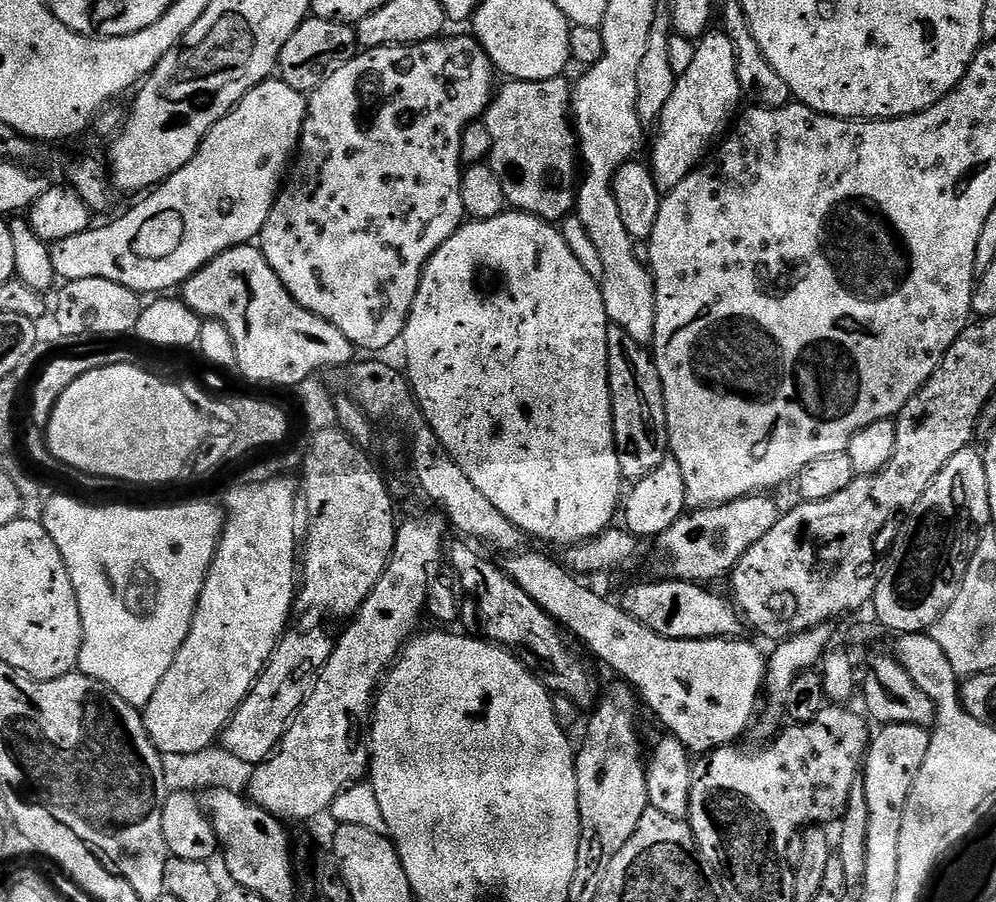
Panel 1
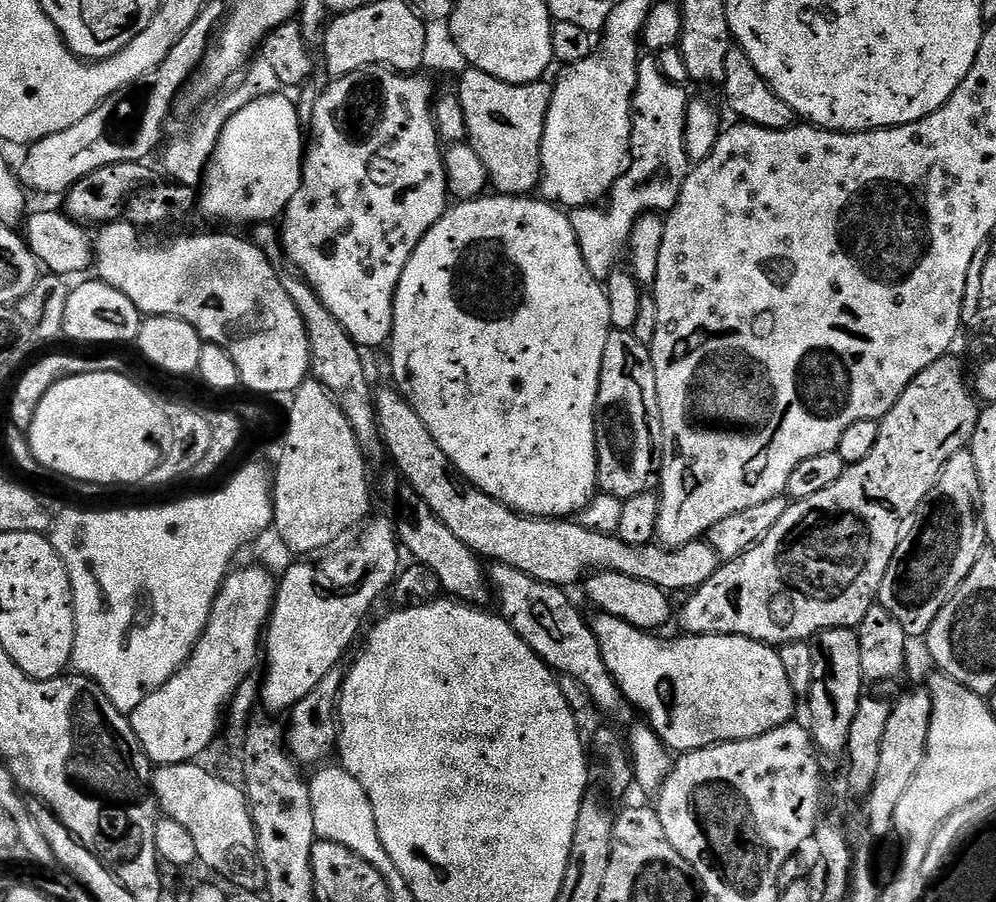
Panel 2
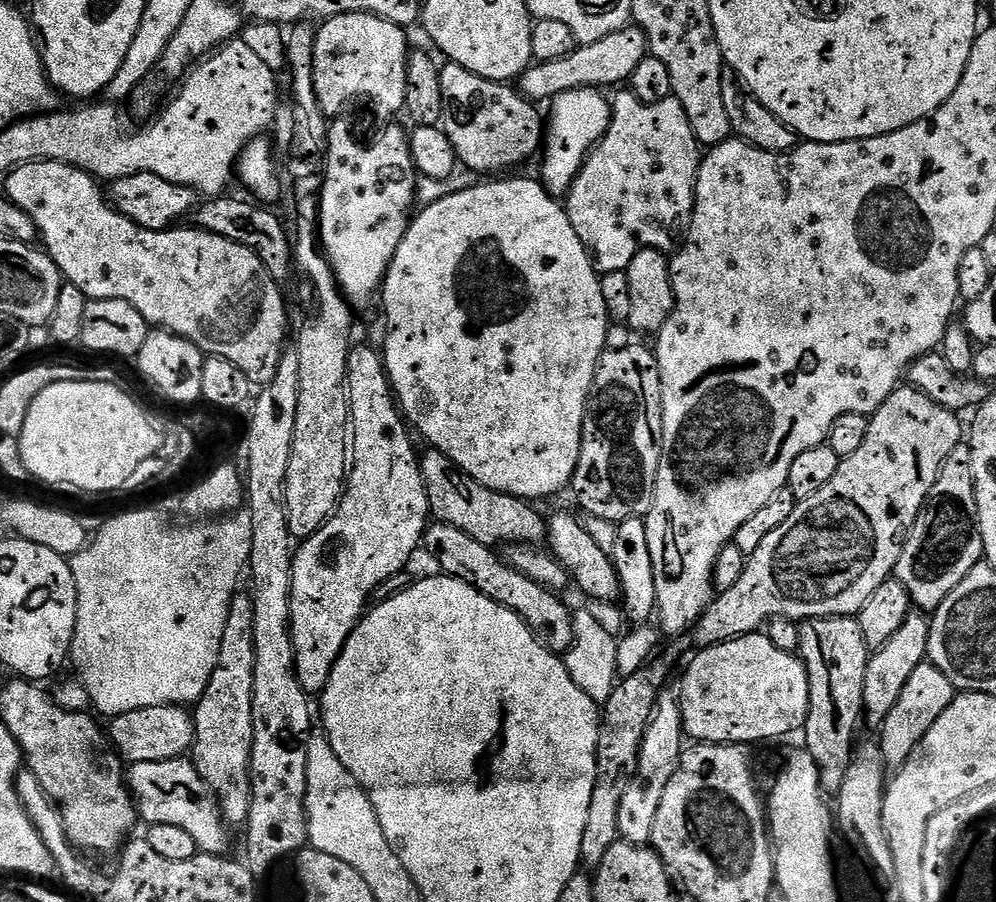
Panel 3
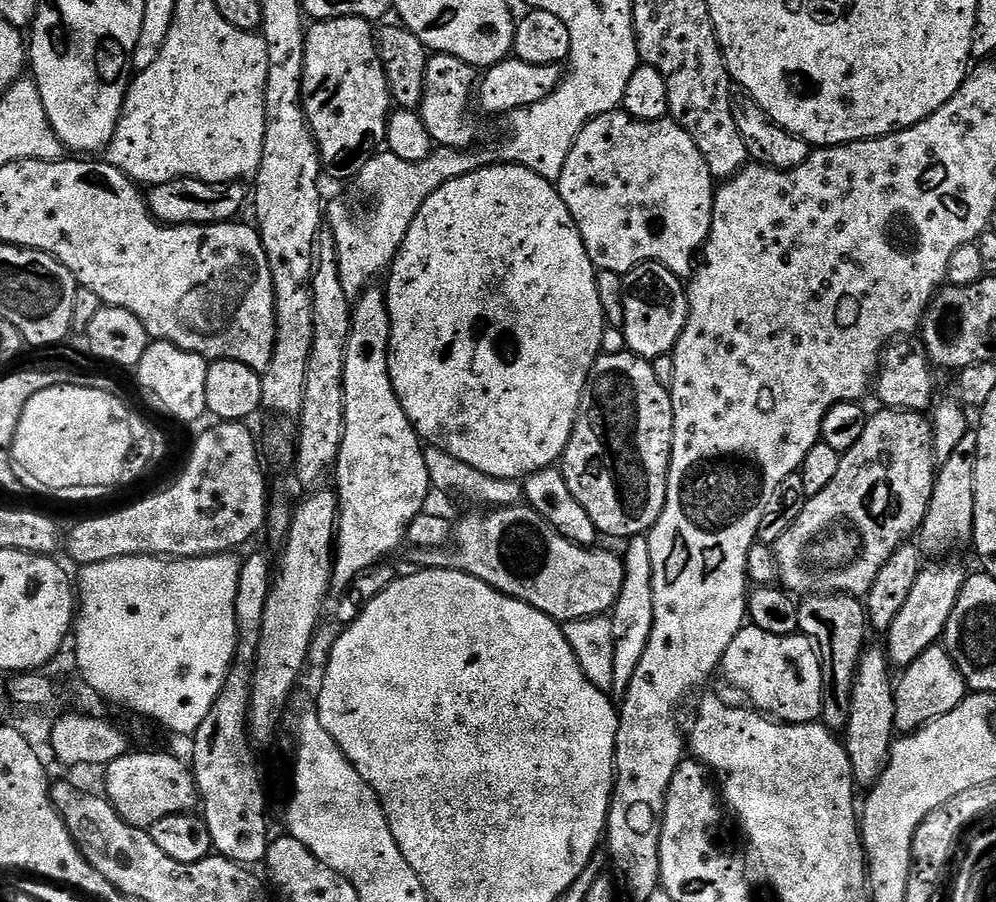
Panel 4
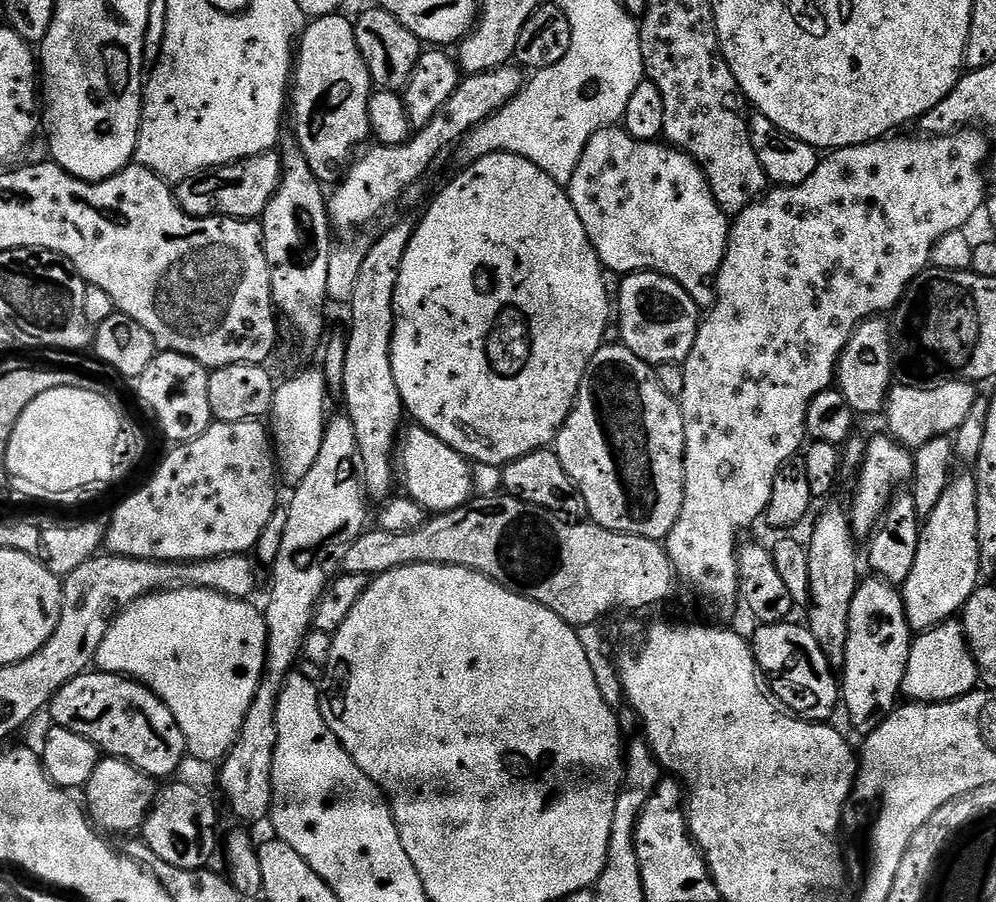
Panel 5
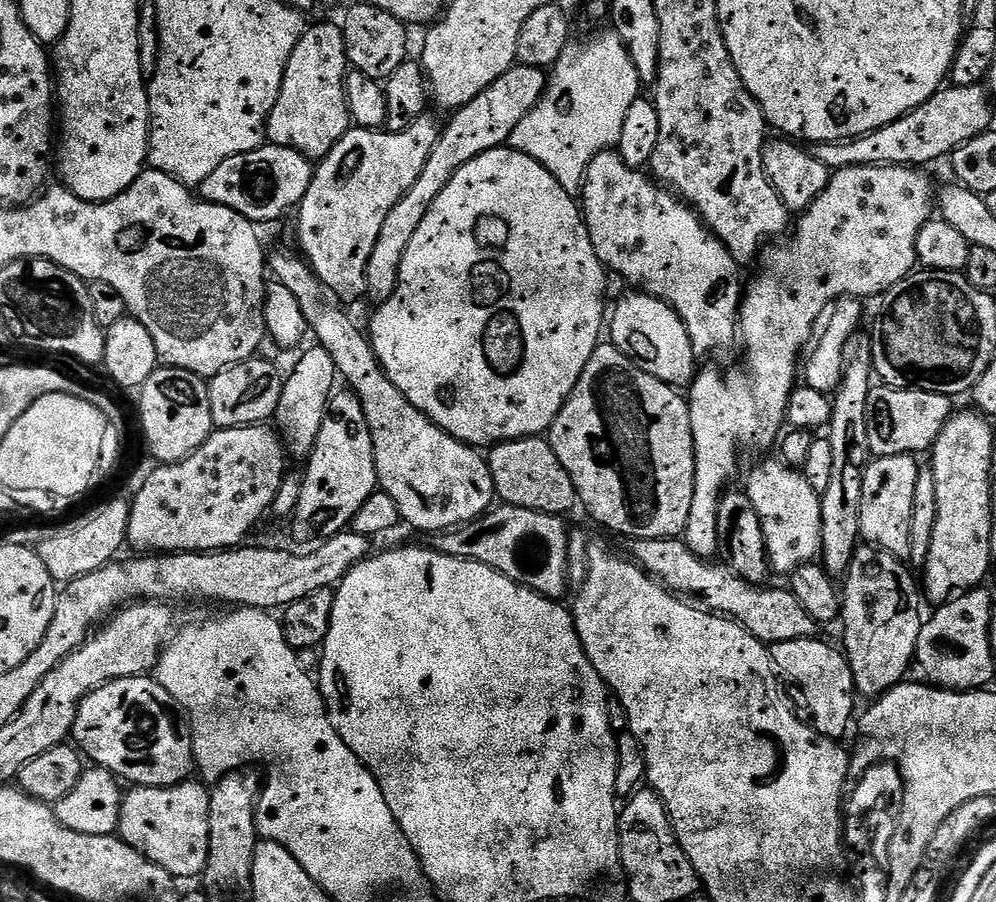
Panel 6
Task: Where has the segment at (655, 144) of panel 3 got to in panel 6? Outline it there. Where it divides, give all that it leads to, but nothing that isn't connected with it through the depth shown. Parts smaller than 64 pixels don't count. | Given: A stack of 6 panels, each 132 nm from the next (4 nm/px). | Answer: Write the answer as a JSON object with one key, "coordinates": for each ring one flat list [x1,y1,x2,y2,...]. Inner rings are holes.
{"coordinates":[[609,150,599,152,590,162,590,166,584,175,582,211,584,214,584,225,588,228,588,233,590,234,590,242,594,242,594,254,598,254,598,258,604,263,605,269,609,273,617,272,622,279,629,280,632,283,631,287,633,289,646,292,650,296,657,296,660,300,664,300,672,305,676,313,682,318,682,322,690,334,690,342,692,343,692,352,694,355,698,358,712,356,715,352,720,352,723,348,730,347,732,343,734,345,737,343,738,325,740,322,740,301,742,299,742,280,740,284,741,269,738,267,736,259,730,254,730,250,726,250,726,246,701,222,700,217,697,216,693,208,689,208,675,192,661,186,647,171,626,166,626,162,620,156,619,151]]}

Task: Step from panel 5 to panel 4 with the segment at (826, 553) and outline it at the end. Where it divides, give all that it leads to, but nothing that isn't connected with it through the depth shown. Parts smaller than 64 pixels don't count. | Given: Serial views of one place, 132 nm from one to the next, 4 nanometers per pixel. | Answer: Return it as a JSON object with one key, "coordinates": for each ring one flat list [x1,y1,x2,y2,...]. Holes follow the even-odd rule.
{"coordinates":[[809,596,799,601,798,622,800,632,816,646,822,666,824,697,820,715,825,728,840,734,848,726,852,684,856,681,856,667,860,664,860,653,866,647,866,608,855,596]]}

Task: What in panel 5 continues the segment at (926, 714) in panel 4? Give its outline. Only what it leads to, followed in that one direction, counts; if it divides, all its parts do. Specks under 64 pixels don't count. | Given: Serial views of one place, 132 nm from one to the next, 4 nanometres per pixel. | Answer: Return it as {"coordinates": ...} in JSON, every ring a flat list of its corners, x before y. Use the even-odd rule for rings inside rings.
{"coordinates":[[953,618,919,633,913,639,900,690,909,701,917,704,944,704,947,700,957,700,973,691,979,679,980,672,976,669,964,625]]}

